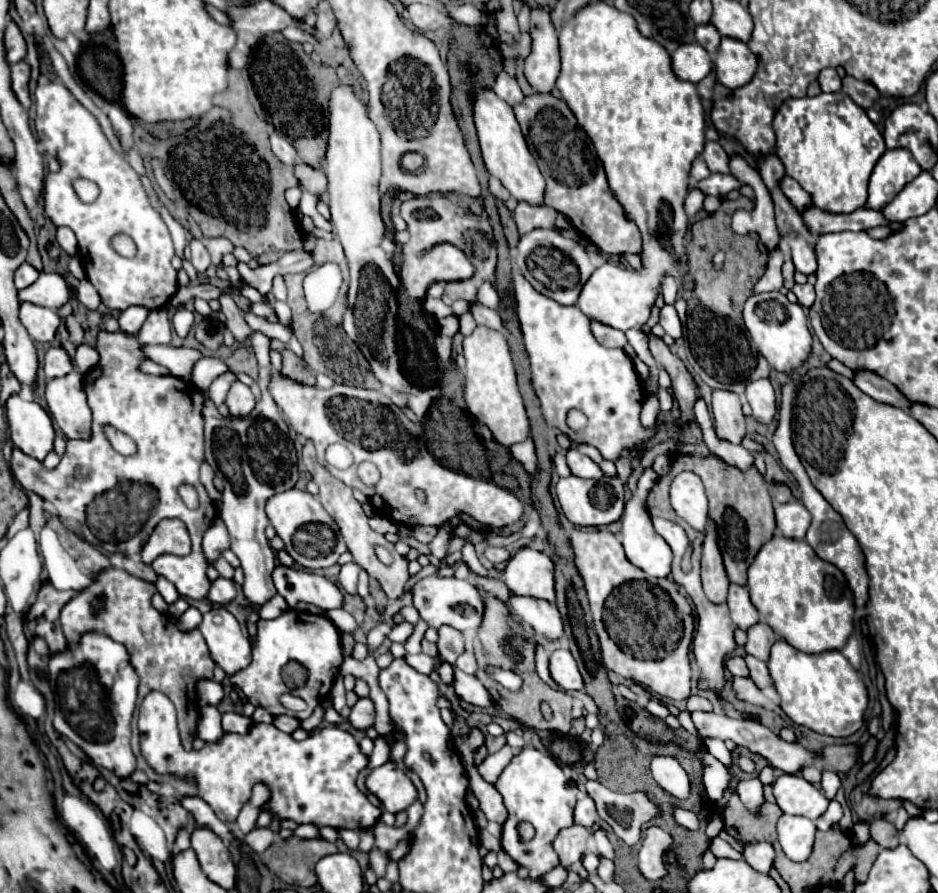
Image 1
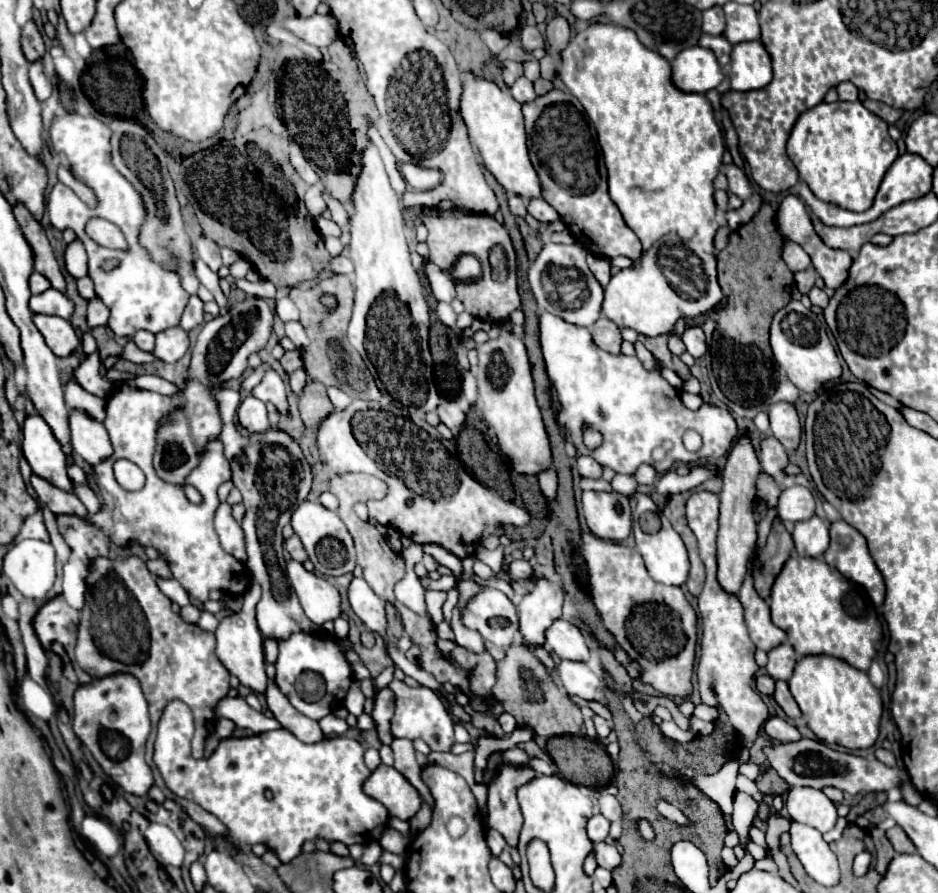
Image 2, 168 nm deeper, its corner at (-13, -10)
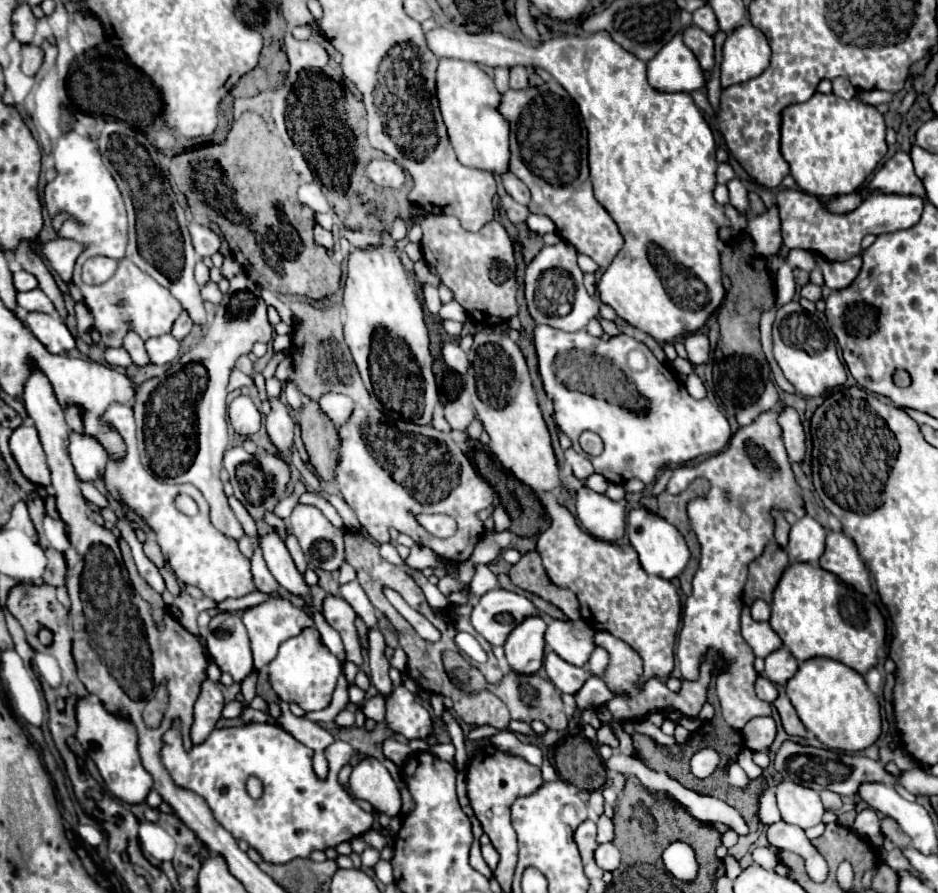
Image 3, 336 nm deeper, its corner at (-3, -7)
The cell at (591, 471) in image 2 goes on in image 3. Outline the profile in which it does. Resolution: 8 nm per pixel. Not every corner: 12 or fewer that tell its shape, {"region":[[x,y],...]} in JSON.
{"region":[[566,449],[566,463],[578,479],[594,473],[590,459]]}

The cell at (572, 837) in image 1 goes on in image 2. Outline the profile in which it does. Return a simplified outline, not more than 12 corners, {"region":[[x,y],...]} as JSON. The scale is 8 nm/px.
{"region":[[606,842],[596,844],[598,866],[618,868],[620,852]]}

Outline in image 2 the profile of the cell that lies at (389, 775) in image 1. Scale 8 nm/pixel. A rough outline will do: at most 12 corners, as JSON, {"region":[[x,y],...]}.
{"region":[[380,764],[364,792],[388,814],[410,820],[422,806],[416,788]]}

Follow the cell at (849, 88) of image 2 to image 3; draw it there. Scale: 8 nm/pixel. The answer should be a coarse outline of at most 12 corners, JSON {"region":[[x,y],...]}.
{"region":[[844,77],[832,81],[832,91],[842,99],[852,99],[856,89]]}

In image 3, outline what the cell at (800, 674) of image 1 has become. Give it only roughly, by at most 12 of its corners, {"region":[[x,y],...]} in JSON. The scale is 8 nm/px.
{"region":[[826,657],[802,661],[786,695],[830,749],[880,735],[864,677]]}

